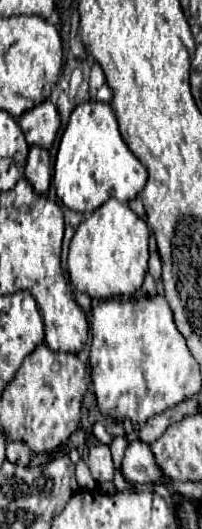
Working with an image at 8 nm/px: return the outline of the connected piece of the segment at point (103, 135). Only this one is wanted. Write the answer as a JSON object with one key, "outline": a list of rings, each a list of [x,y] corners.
{"outline":[[[87,100],[79,104],[71,112],[53,165],[52,184],[63,206],[75,212],[93,212],[107,202],[109,196],[129,202],[143,190],[145,182],[147,168],[123,142],[113,108],[99,100]]]}

